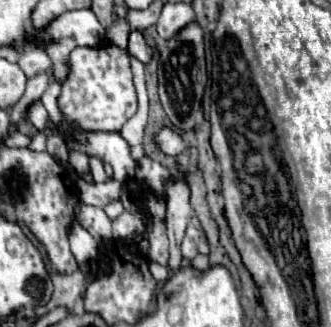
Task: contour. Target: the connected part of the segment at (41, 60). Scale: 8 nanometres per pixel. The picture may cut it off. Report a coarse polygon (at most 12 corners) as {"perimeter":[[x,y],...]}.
{"perimeter":[[31,48],[21,54],[19,66],[27,78],[51,68],[43,50]]}

